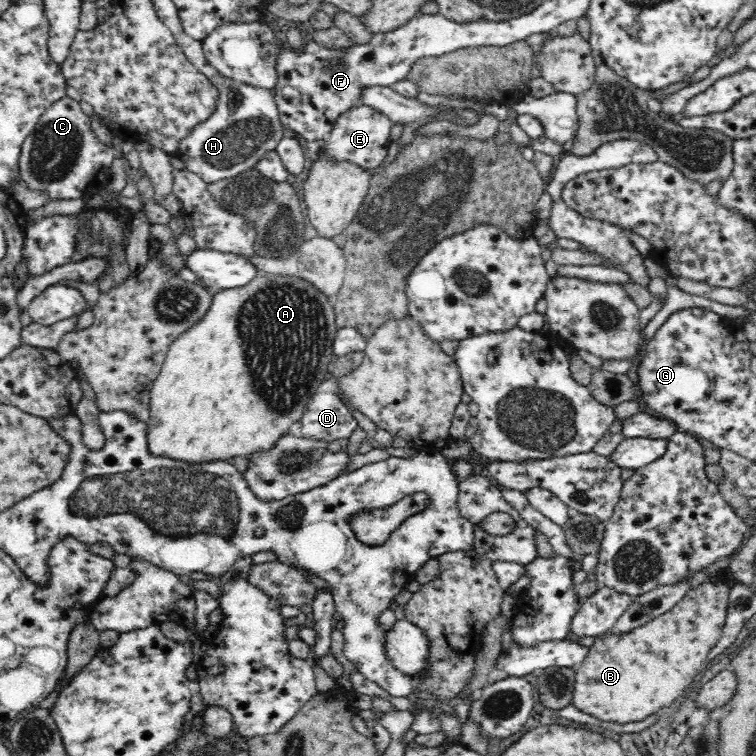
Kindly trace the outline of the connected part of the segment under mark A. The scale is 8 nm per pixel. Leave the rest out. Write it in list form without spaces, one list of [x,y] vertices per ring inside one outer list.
[[[282,272],[279,274],[262,273],[256,278],[252,278],[247,286],[218,292],[213,296],[208,313],[200,322],[192,326],[192,329],[180,334],[174,340],[175,342],[172,342],[171,348],[166,354],[164,365],[160,369],[160,374],[153,382],[149,392],[149,415],[146,418],[148,422],[148,450],[156,456],[184,460],[191,464],[204,464],[204,462],[214,462],[214,460],[228,462],[230,458],[235,456],[245,456],[248,459],[254,452],[269,450],[272,446],[276,446],[276,440],[280,440],[280,436],[289,433],[290,426],[301,420],[308,401],[316,394],[317,387],[329,377],[329,370],[333,368],[333,363],[336,360],[333,355],[333,340],[338,330],[334,303],[326,295],[320,293],[309,279],[290,276]]]

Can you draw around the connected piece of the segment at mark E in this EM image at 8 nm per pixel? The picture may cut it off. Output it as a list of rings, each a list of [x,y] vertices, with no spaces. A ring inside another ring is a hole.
[[[358,105],[343,112],[335,122],[333,129],[324,138],[323,150],[334,162],[345,160],[362,168],[376,168],[384,162],[390,140],[392,121],[380,111],[366,105]]]

